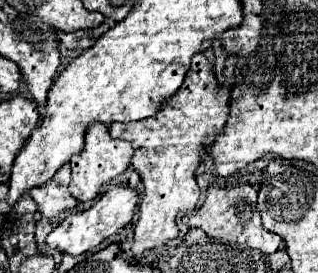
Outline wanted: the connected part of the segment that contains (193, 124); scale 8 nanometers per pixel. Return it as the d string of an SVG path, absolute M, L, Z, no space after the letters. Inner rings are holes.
M204 53L192 57L192 65L186 73L186 79L178 93L162 105L158 115L134 121L134 123L112 123L108 127L110 135L116 139L126 139L134 147L132 165L142 179L142 201L140 217L134 223L134 243L132 253L140 257L144 251L166 245L178 237L178 215L194 213L198 207L200 189L196 185L196 169L200 165L206 149L212 147L212 141L222 133L228 119L230 89L234 83L234 65L238 57L228 55L222 81L216 77L214 67L210 65Z

